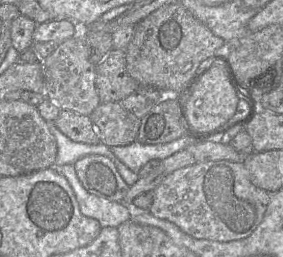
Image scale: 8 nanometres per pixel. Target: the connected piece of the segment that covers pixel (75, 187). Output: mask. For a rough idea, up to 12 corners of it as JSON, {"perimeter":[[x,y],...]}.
{"perimeter":[[73,165],[57,169],[67,179],[84,216],[102,227],[130,220],[125,202],[86,191]]}

